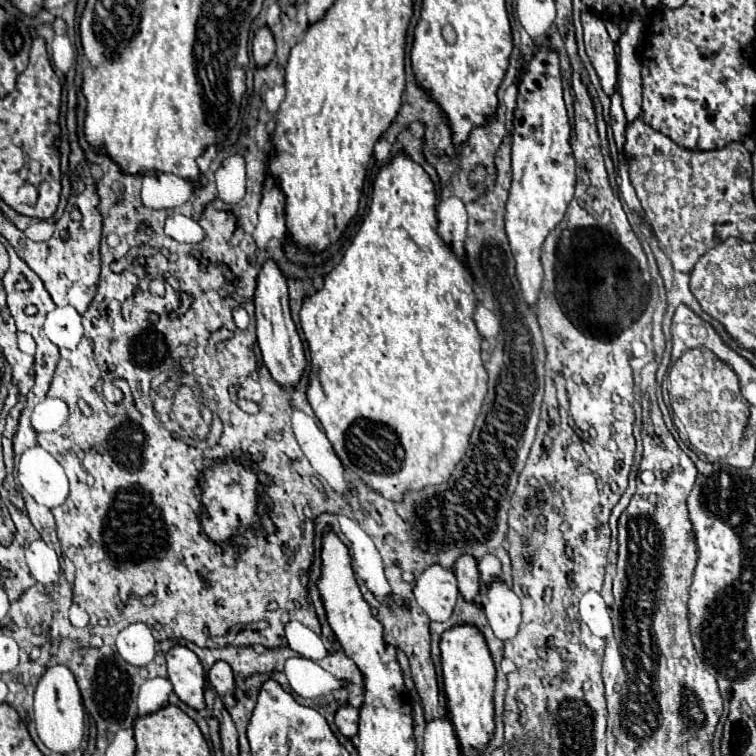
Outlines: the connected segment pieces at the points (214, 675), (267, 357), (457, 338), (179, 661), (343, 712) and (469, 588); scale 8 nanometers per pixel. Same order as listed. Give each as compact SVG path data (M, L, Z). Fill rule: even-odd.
M216 661L212 665L212 669L208 671L208 679L220 697L234 691L234 675L232 675L232 669L228 667L228 663L224 663L224 661Z
M266 261L262 265L262 271L258 275L258 289L254 295L254 305L256 305L256 335L258 335L258 345L262 351L264 365L270 371L272 379L282 389L294 387L306 369L306 357L304 357L302 341L290 317L286 279L280 273L280 269L274 265L274 261Z
M404 153L396 155L388 165L380 169L380 173L374 179L374 197L370 203L370 211L356 233L354 241L350 243L348 251L344 253L338 267L334 267L332 273L324 277L324 287L316 291L312 297L304 299L304 305L300 309L300 325L304 331L304 337L308 341L310 349L310 361L312 361L312 373L310 373L310 385L308 385L308 401L314 409L314 415L322 423L322 429L326 437L330 439L336 455L344 463L348 471L358 475L368 487L372 487L376 493L390 501L402 501L406 493L420 491L428 485L438 485L450 479L456 463L464 457L470 433L474 429L474 421L480 413L486 389L488 389L488 375L480 359L480 333L474 325L474 309L476 309L476 295L472 291L472 277L464 271L462 261L454 255L450 247L444 245L444 241L436 233L436 193L432 179L426 175L426 171L408 159Z
M174 645L166 653L166 663L168 679L180 701L196 711L204 709L204 667L198 655L184 645Z
M342 705L336 711L336 727L342 735L354 737L358 731L358 709L352 705Z
M460 555L454 563L454 571L456 571L460 593L464 595L466 601L474 601L478 597L478 591L480 591L476 559L472 555Z

